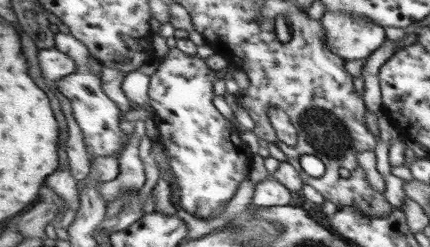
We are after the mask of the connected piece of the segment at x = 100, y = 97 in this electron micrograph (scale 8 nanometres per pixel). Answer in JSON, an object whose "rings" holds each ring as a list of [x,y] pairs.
{"rings":[[[59,32],[55,35],[55,47],[71,56],[78,65],[76,67],[78,71],[64,77],[61,81],[57,81],[56,85],[71,103],[73,116],[83,133],[87,154],[96,158],[115,155],[117,152],[122,153],[125,147],[121,147],[121,144],[125,143],[129,137],[119,127],[123,119],[123,117],[121,118],[120,106],[104,92],[101,76],[95,75],[88,69],[87,63],[89,63],[89,57],[92,57],[90,49],[73,34]]]}

